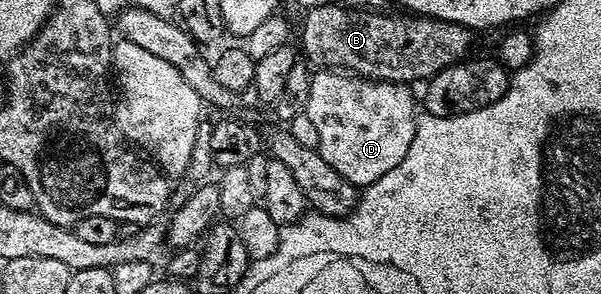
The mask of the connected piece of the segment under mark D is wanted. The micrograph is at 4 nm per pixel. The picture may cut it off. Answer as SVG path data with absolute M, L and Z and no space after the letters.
M324 68L313 73L306 112L318 132L318 149L322 160L326 160L326 164L330 164L338 176L350 180L350 184L358 188L374 184L374 180L386 176L390 168L398 168L398 164L406 160L406 152L410 152L418 121L418 98L412 95L412 90L411 85L402 82L361 78L335 68Z

